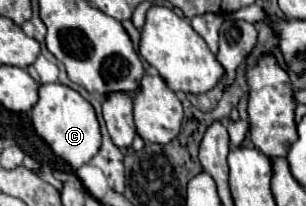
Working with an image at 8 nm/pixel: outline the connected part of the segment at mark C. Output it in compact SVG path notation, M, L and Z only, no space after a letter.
M40 84L38 102L32 108L32 124L38 136L42 136L56 156L66 160L74 170L88 164L100 150L100 124L92 104L82 98L74 88L64 84Z

